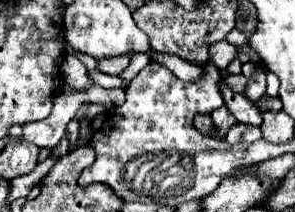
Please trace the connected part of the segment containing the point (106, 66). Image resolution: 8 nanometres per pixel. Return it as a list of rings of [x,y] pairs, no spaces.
[[[116,56],[116,58],[108,58],[108,60],[98,60],[98,70],[104,74],[120,74],[126,66],[130,64],[128,56]]]

